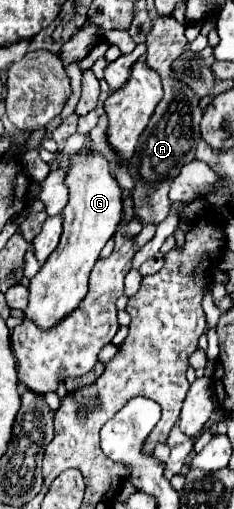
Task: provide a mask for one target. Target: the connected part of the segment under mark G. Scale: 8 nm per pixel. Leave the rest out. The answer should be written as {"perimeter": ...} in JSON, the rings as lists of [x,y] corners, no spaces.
{"perimeter":[[[87,148],[71,158],[65,186],[69,188],[69,200],[63,210],[61,242],[29,284],[29,306],[25,308],[25,316],[41,328],[51,328],[53,322],[65,318],[85,298],[89,272],[107,240],[113,238],[123,216],[123,190],[111,174],[111,164],[97,150]]]}

